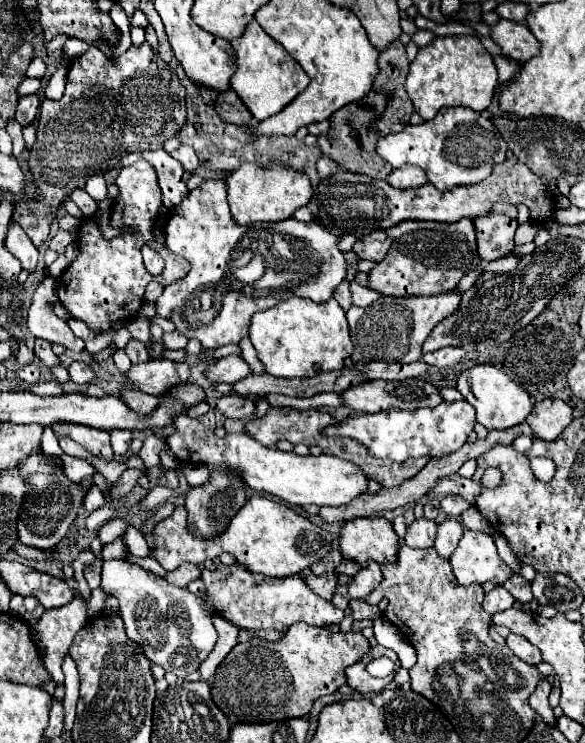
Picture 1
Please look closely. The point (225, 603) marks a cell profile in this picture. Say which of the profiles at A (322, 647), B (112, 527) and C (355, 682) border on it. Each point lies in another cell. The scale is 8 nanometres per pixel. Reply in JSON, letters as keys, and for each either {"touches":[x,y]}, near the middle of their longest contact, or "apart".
{"A":{"touches":[305,623]},"B":"apart","C":"apart"}

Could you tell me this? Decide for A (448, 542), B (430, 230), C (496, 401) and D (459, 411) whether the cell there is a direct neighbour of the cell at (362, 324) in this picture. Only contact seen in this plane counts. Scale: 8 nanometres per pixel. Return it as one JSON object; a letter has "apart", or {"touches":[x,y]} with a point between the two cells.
{"A":"apart","B":{"touches":[420,295]},"C":"apart","D":"apart"}

